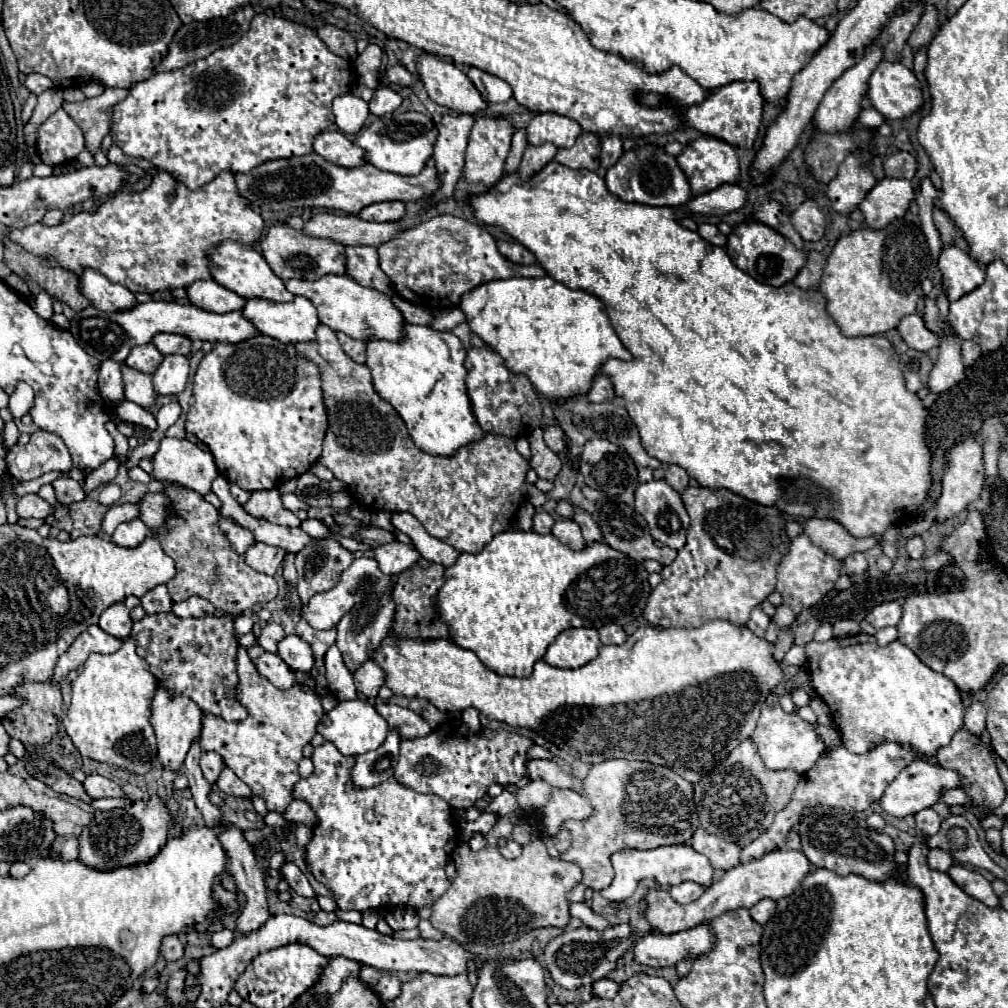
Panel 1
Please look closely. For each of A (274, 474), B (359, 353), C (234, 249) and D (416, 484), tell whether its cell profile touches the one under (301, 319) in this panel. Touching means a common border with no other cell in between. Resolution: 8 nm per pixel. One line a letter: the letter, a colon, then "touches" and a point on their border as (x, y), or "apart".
A: touches (277, 339)
B: apart
C: touches (271, 300)
D: touches (311, 340)

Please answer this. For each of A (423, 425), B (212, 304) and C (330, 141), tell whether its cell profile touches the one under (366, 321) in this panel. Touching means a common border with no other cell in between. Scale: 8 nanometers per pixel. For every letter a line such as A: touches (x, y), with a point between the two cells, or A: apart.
A: touches (390, 340)
B: apart
C: apart

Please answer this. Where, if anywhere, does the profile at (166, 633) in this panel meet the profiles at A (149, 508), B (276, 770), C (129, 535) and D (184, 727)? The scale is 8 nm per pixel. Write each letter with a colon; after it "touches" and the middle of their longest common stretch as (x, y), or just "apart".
A: apart
B: touches (237, 696)
C: apart
D: touches (184, 696)

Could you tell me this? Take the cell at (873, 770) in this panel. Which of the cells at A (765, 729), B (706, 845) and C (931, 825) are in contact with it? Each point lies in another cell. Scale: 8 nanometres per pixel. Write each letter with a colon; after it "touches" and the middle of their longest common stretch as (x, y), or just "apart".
A: touches (815, 762)
B: touches (739, 855)
C: apart

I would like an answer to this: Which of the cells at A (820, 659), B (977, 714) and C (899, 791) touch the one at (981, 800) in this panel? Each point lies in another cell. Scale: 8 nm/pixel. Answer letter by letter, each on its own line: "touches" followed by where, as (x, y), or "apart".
A: touches (949, 742)
B: touches (972, 732)
C: touches (950, 770)

